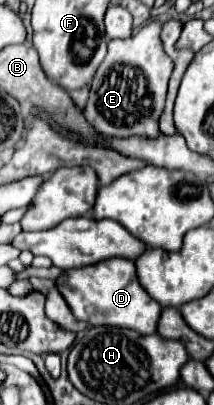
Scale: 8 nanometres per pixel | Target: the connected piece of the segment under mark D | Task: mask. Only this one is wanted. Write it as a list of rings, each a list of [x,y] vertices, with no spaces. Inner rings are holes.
[[[113,258],[103,260],[101,264],[93,264],[89,268],[67,270],[57,280],[57,290],[67,300],[73,316],[77,320],[89,322],[91,326],[103,324],[103,326],[131,328],[141,332],[143,336],[157,332],[157,320],[161,318],[161,304],[157,304],[151,296],[147,296],[145,288],[141,288],[133,260]]]

